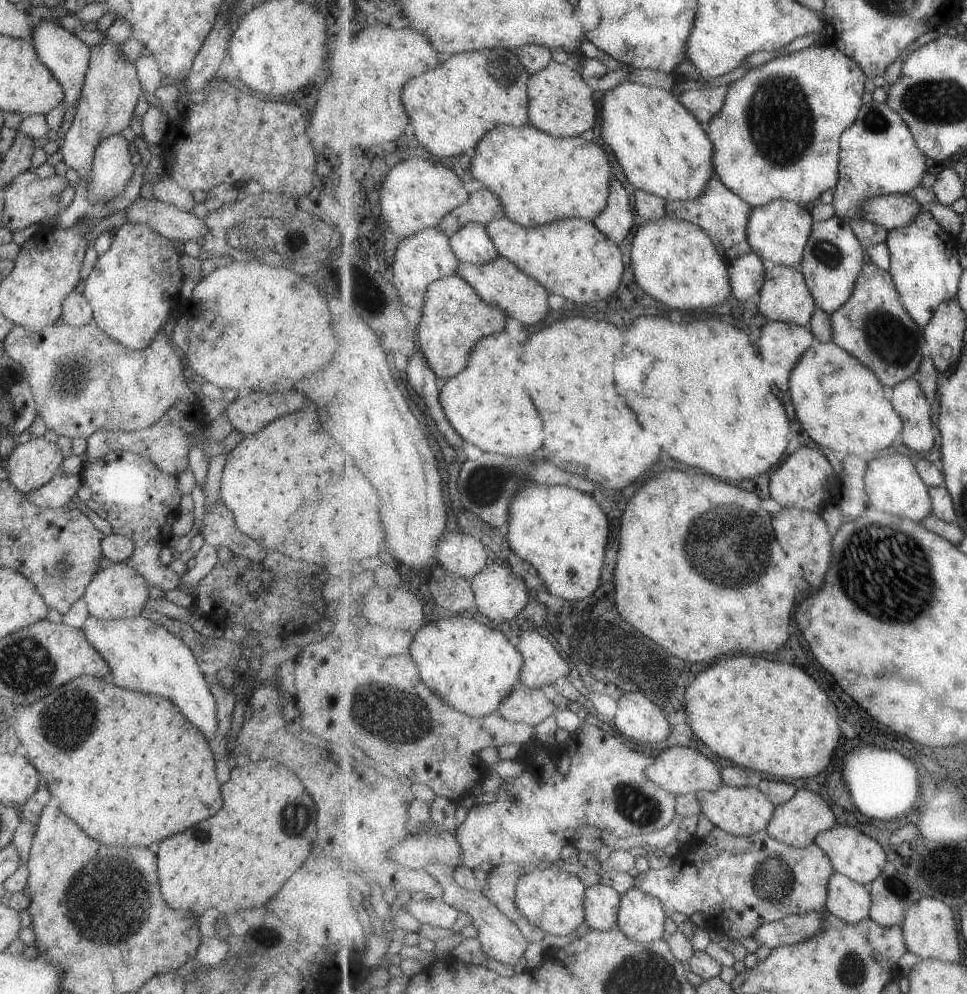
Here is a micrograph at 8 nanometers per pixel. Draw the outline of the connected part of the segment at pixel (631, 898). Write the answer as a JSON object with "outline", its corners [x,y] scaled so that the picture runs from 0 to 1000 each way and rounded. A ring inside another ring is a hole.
{"outline":[[[656,891],[643,901],[639,932],[658,948],[678,948],[687,945],[691,916],[684,903]]]}

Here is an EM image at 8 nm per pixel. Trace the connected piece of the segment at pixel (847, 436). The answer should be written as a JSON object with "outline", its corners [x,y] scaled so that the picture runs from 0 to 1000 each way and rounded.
{"outline":[[[844,343],[834,354],[828,364],[821,370],[818,380],[819,410],[825,410],[825,419],[831,425],[834,434],[846,447],[867,454],[872,459],[887,457],[904,460],[910,453],[916,455],[922,447],[933,441],[936,422],[928,413],[921,393],[911,380],[896,365],[865,343]]]}

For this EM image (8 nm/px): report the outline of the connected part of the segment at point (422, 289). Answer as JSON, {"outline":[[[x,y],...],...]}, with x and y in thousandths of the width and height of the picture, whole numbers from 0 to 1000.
{"outline":[[[454,228],[441,230],[430,237],[416,241],[405,268],[406,285],[421,308],[438,310],[445,288],[452,282],[469,278],[477,270],[477,265],[469,254],[467,238],[464,235],[457,233]]]}

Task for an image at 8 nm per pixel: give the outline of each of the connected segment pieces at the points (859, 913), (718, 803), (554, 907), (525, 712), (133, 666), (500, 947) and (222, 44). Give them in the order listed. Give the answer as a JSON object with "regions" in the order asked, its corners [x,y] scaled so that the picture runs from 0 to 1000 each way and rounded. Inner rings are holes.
{"regions":[[[[865,877],[858,885],[855,915],[875,928],[887,930],[900,924],[903,905],[900,890],[885,887],[870,877]]],[[[749,790],[745,795],[732,796],[722,799],[729,820],[740,832],[751,835],[755,839],[765,842],[780,840],[793,835],[799,826],[804,811],[788,797],[786,792],[767,791],[759,792]]],[[[558,871],[544,878],[535,893],[535,907],[540,918],[551,930],[563,934],[567,940],[592,940],[604,928],[608,928],[608,891],[594,878],[575,871]]],[[[539,687],[519,707],[517,716],[523,724],[555,731],[573,718],[577,718],[578,713],[571,704],[567,704],[563,694],[548,692]]],[[[91,618],[85,636],[89,644],[114,669],[114,681],[120,690],[135,695],[168,699],[177,704],[217,745],[225,734],[224,704],[209,678],[199,654],[168,629],[148,619],[139,622],[105,624]]],[[[445,869],[443,877],[448,879],[460,893],[460,900],[457,905],[466,909],[467,913],[484,920],[489,925],[489,929],[496,935],[495,945],[498,947],[501,956],[505,962],[512,964],[514,967],[522,969],[528,973],[538,968],[543,963],[544,957],[547,955],[547,947],[540,935],[527,924],[512,907],[509,907],[499,897],[491,899],[484,896],[474,889],[472,885],[472,875],[469,871],[463,869]]],[[[228,18],[219,30],[215,32],[211,44],[209,44],[205,54],[203,54],[196,76],[194,76],[195,93],[205,93],[213,87],[219,78],[223,77],[223,72],[235,55],[236,40],[239,35],[239,28],[232,18]]]]}

